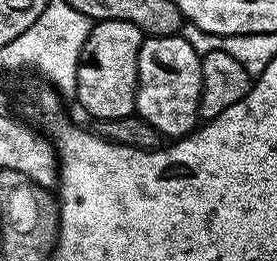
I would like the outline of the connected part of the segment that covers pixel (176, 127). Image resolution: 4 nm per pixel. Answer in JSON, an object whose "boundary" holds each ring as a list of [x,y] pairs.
{"boundary":[[[183,35],[174,37],[149,37],[145,36],[138,51],[138,79],[136,80],[136,113],[150,127],[160,132],[161,138],[179,139],[187,137],[198,125],[200,112],[200,92],[202,91],[202,67],[200,66],[201,54],[186,43]]]}

